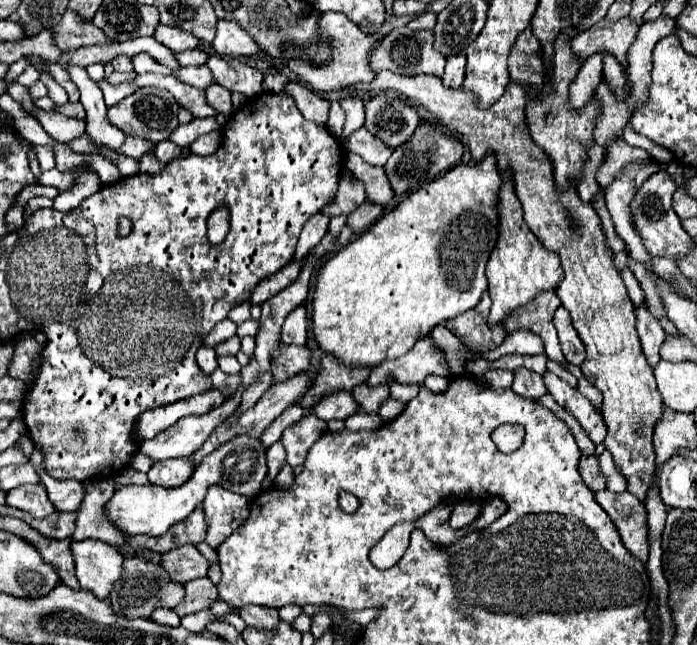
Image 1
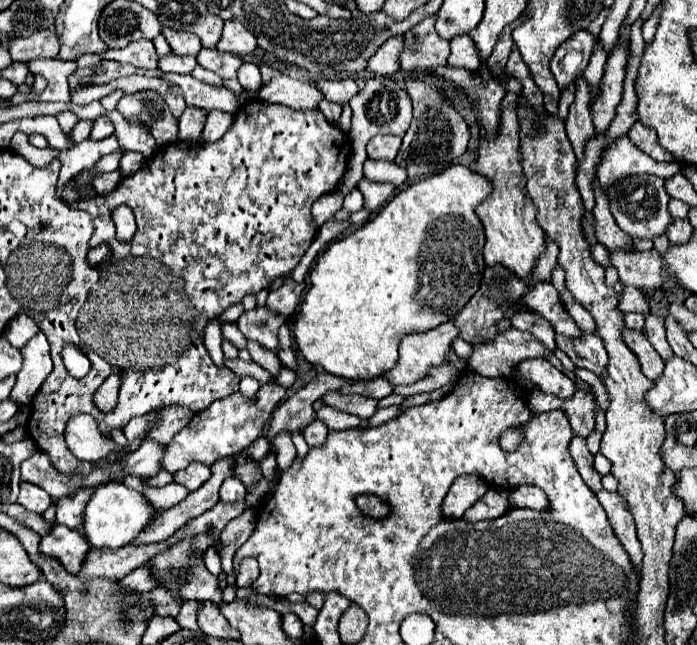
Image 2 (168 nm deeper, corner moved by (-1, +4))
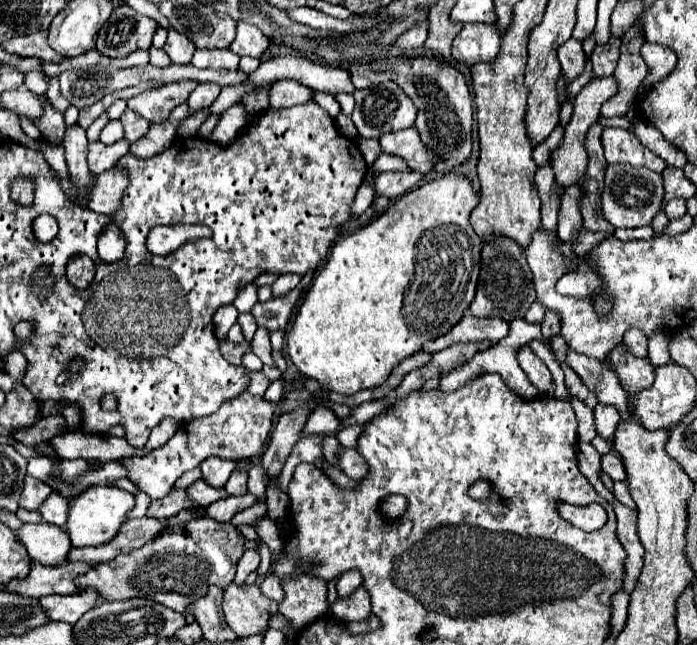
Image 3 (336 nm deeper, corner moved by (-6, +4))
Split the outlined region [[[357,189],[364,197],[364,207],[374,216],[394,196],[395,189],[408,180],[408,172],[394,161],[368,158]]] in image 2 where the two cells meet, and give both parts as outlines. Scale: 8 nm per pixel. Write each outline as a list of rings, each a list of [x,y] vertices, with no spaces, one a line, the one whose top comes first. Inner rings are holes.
[[[368,158],[363,163],[363,175],[370,181],[378,183],[393,183],[396,188],[408,180],[408,172],[400,165],[396,165],[394,161],[376,160]]]
[[[364,176],[359,180],[357,189],[364,197],[364,207],[370,211],[371,216],[374,216],[394,196],[396,185],[388,182],[370,181]]]

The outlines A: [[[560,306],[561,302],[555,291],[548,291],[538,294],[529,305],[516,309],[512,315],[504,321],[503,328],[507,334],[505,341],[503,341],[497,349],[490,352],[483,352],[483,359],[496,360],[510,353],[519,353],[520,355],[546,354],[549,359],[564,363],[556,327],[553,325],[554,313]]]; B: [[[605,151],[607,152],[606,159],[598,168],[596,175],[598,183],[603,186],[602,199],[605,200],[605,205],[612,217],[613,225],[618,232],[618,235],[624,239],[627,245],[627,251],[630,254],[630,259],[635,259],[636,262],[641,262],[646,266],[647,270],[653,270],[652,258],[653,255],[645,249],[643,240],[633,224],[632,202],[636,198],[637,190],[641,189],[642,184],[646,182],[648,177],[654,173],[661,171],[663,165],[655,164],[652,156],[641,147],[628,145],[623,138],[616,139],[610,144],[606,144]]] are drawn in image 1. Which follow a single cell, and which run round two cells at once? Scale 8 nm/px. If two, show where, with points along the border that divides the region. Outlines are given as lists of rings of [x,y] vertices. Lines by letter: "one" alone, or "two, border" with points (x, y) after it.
A: two, border (507, 335), (520, 329), (529, 330), (539, 338), (545, 353)
B: two, border (653, 163), (629, 165), (603, 188)

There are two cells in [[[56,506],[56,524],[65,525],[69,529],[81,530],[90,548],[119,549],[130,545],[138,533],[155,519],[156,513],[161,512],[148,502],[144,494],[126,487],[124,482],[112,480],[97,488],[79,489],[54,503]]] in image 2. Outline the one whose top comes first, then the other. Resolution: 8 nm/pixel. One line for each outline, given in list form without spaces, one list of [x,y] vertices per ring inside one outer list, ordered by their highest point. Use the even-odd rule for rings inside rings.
[[[112,480],[112,482],[98,486],[91,494],[83,510],[81,532],[90,548],[119,549],[124,545],[130,545],[131,540],[136,539],[138,533],[141,533],[145,525],[155,519],[156,513],[159,512],[161,511],[155,509],[144,494],[126,487],[124,482]]]
[[[96,487],[79,489],[54,503],[56,506],[56,524],[65,525],[69,529],[81,530],[83,526],[83,510]]]

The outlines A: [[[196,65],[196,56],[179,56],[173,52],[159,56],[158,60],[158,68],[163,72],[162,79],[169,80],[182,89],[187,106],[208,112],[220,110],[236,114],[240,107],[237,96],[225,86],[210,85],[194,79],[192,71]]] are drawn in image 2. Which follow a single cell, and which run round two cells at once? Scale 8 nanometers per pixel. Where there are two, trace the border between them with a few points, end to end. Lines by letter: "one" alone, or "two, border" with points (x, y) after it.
A: two, border (163, 74), (165, 72), (191, 74)

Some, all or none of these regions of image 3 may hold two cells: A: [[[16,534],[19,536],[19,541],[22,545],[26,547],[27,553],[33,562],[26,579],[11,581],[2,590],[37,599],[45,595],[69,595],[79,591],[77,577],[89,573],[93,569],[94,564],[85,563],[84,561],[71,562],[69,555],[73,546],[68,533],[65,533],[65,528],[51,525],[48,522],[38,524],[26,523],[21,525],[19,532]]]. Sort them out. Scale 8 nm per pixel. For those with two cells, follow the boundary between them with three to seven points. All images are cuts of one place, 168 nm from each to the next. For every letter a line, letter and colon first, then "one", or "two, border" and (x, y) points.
A: two, border (33, 561), (35, 560), (38, 563), (50, 566), (70, 562)

